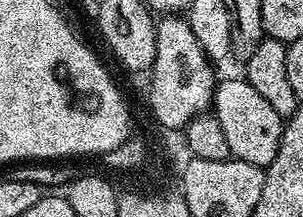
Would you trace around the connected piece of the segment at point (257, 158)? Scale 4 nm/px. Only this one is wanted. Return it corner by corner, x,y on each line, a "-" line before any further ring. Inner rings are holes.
246,78
227,79
224,83
222,80
216,86
213,114
218,119
222,131
225,132
225,138
229,141
229,149
234,158
249,161
253,165
266,169
273,161
273,157
277,157
285,122
284,116
279,115
277,109
272,109
269,101
265,101
265,97
261,97
261,93
257,93
257,89
253,89
253,85
249,85

